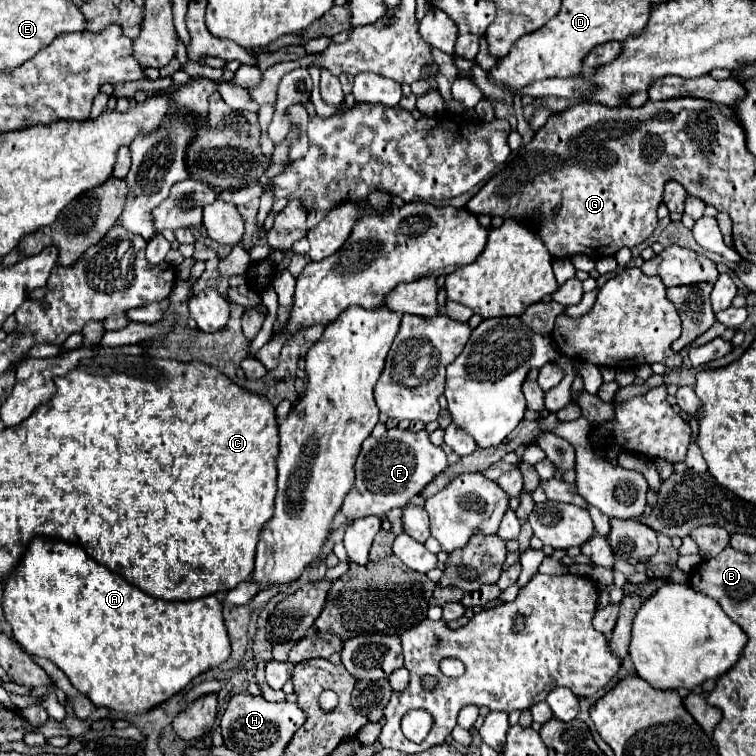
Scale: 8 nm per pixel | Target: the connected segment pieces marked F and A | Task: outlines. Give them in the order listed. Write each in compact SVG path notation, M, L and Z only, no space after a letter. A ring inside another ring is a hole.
M391 428L381 438L369 436L363 442L361 454L355 464L357 480L351 492L345 496L341 514L353 522L363 516L385 516L391 508L403 508L413 496L421 492L439 472L447 468L447 456L439 446L429 442L425 430L411 432L401 428Z
M33 538L31 546L27 548L27 552L21 560L21 566L13 572L13 576L9 576L5 580L3 612L5 612L7 622L13 628L13 638L23 646L23 650L27 650L27 654L51 660L55 666L59 666L65 672L65 676L69 678L69 682L73 684L73 688L77 692L87 696L97 708L107 708L107 710L113 710L113 712L145 714L151 708L155 708L155 706L163 704L165 700L169 700L171 696L175 696L179 690L183 690L195 676L199 676L199 674L203 674L211 668L221 666L231 654L231 644L229 644L227 628L225 628L225 622L223 622L223 606L215 596L205 596L205 598L187 600L187 602L167 602L167 600L147 596L139 588L133 588L133 584L129 584L123 576L117 576L115 572L109 572L109 568L105 568L103 564L97 564L81 546L67 544L67 542L53 542L53 540L47 540L47 538Z

